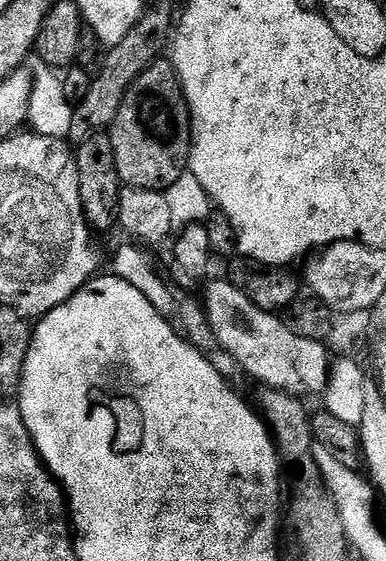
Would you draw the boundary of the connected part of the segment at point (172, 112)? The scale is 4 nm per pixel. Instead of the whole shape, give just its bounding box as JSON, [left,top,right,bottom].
[108,58,190,193]

